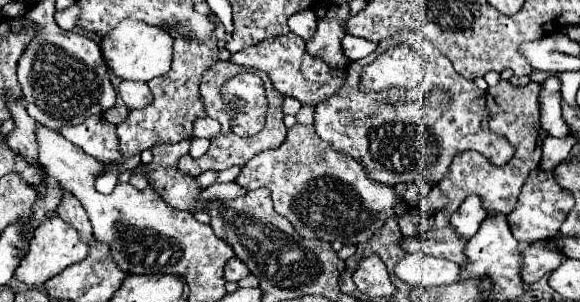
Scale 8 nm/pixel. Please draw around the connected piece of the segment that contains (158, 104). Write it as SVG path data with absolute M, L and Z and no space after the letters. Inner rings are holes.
M174 39L170 71L148 83L152 89L152 95L154 95L152 105L148 105L146 109L130 111L128 117L116 127L116 135L120 141L120 153L122 153L122 159L116 161L116 165L120 165L120 173L138 167L140 153L144 149L152 149L154 145L160 145L160 143L176 143L182 139L190 139L194 119L206 117L204 107L198 101L200 99L198 87L200 87L202 73L218 61L218 47L216 45L214 45L214 61L208 61L208 59L210 59L210 47L194 49L190 41ZM206 49L208 49L208 53L206 53Z

